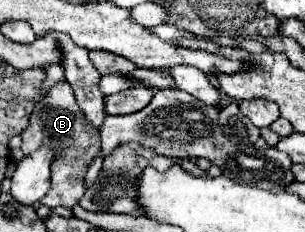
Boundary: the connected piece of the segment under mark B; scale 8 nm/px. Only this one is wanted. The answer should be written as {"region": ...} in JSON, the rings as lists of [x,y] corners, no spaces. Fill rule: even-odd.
{"region":[[[64,82],[64,84],[56,84],[50,88],[46,98],[42,98],[38,102],[38,106],[34,108],[34,114],[30,116],[30,124],[22,130],[20,138],[22,138],[20,148],[24,154],[34,152],[42,144],[48,144],[52,148],[62,148],[62,156],[58,156],[56,162],[52,164],[52,188],[40,202],[48,208],[78,206],[86,191],[84,185],[86,170],[88,170],[92,158],[100,152],[100,138],[98,138],[98,128],[94,124],[90,124],[86,120],[84,112],[78,108],[78,102],[76,102],[76,96],[74,96],[74,90],[70,88],[70,84]]]}

